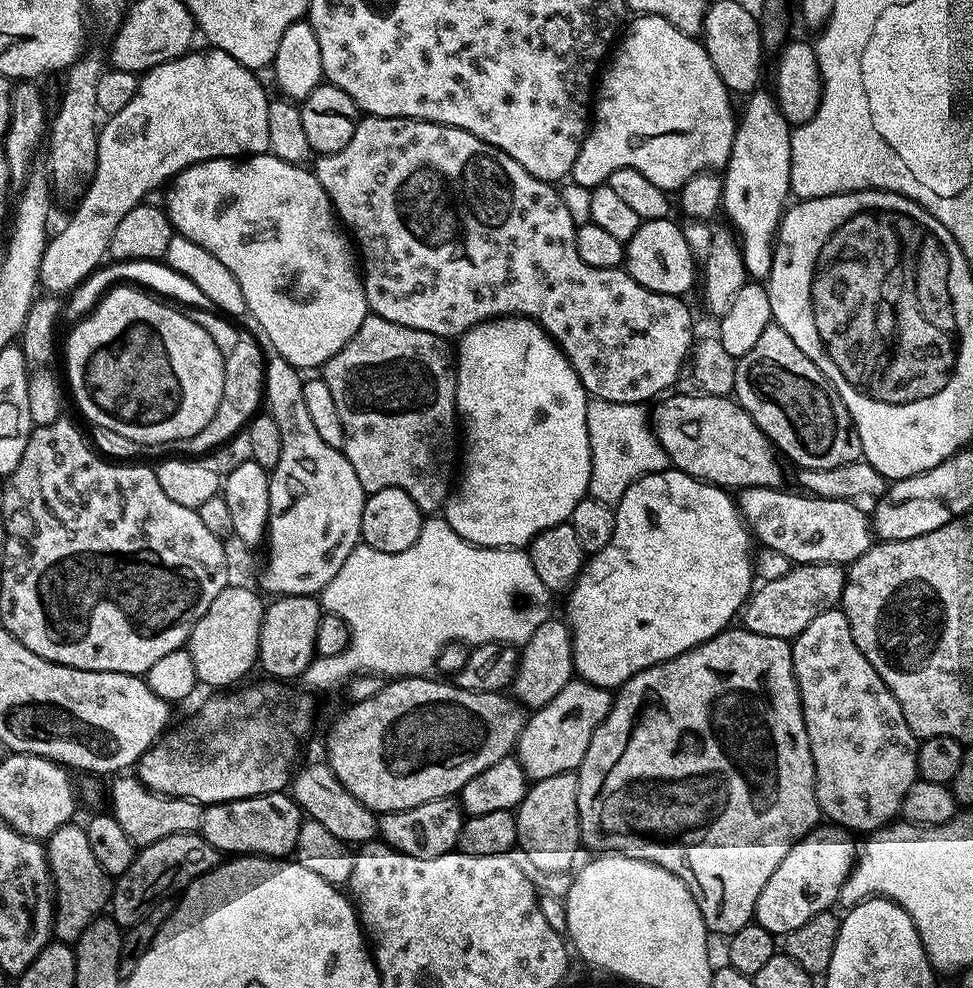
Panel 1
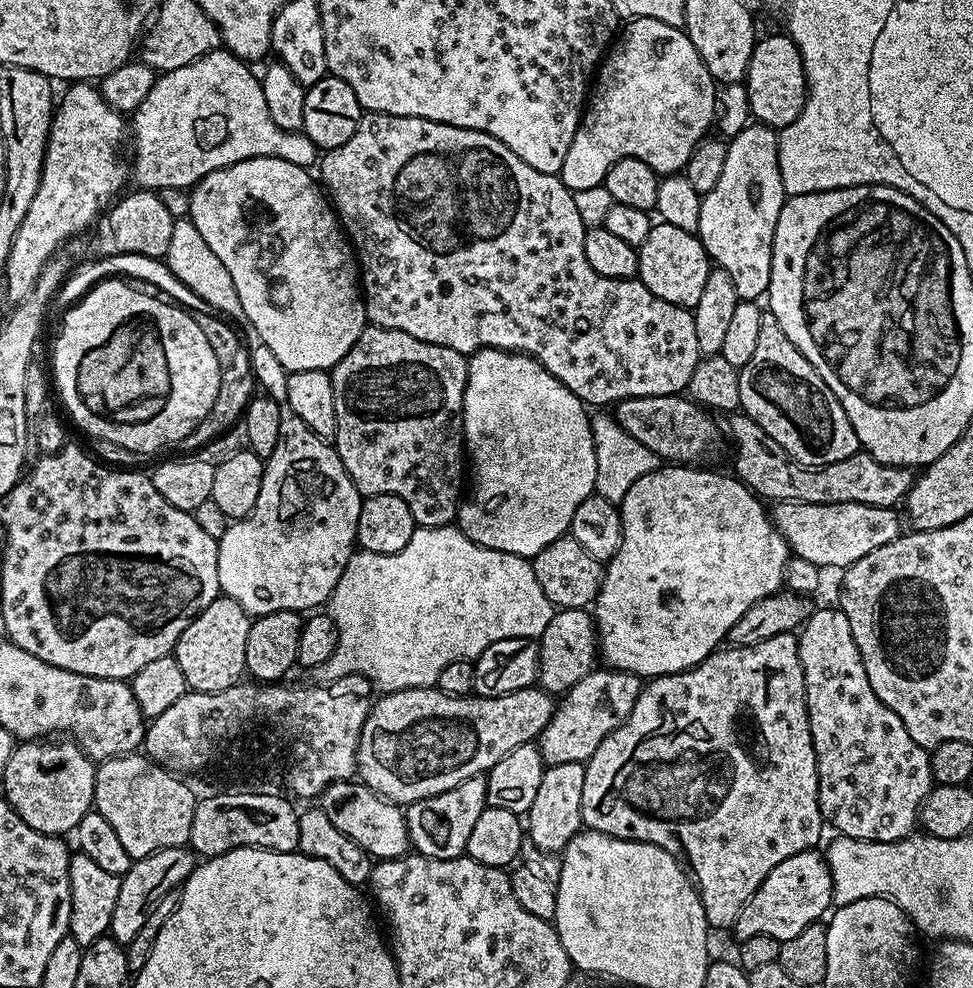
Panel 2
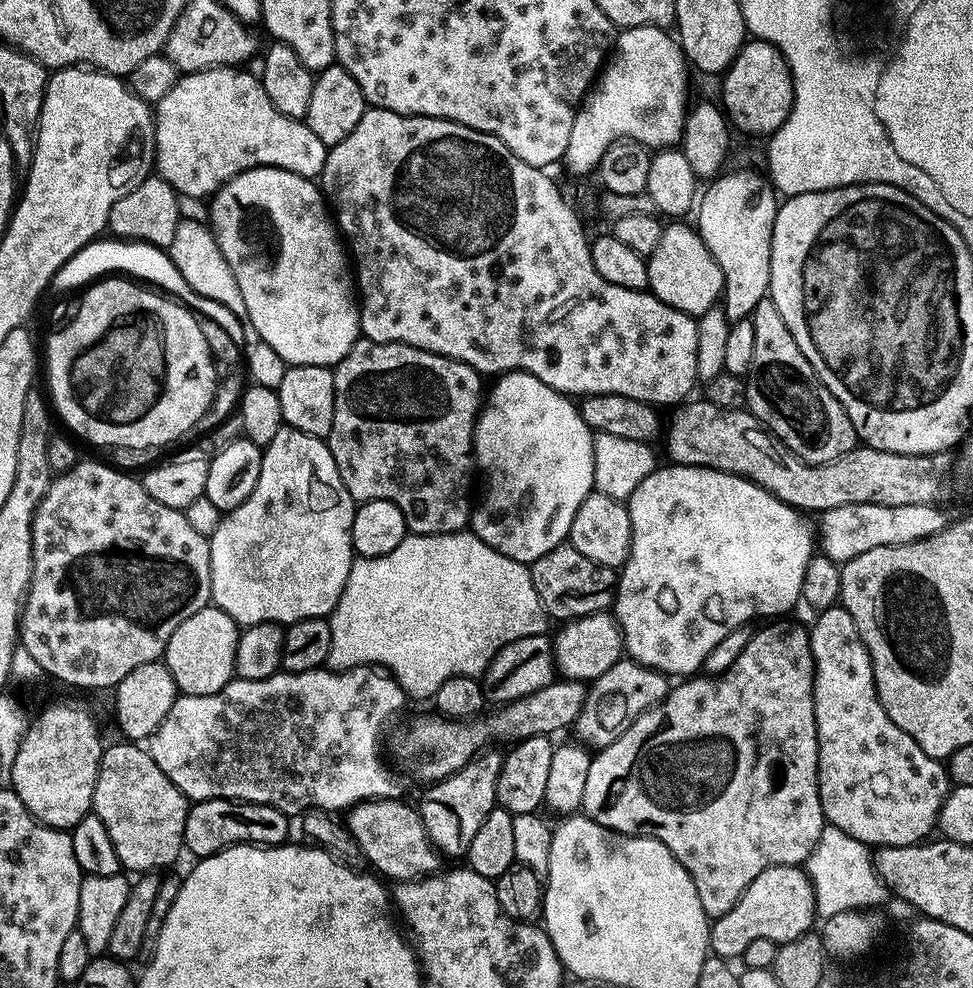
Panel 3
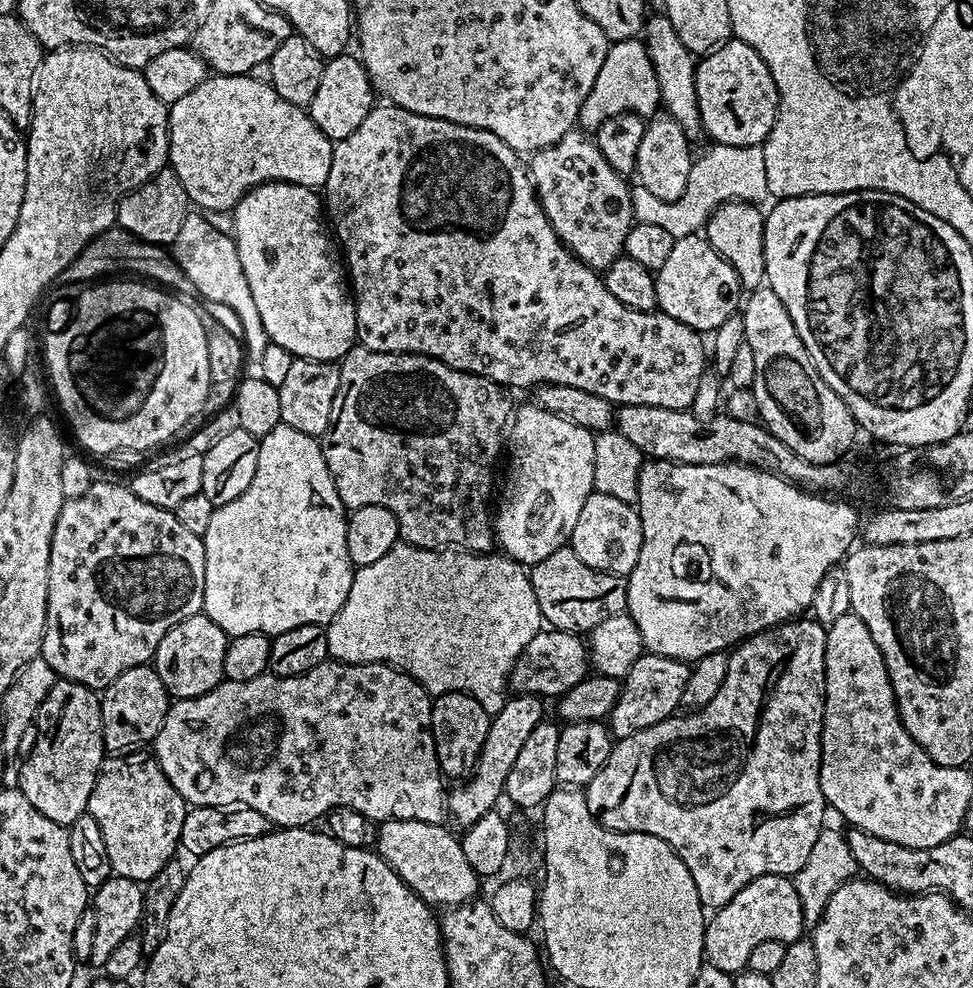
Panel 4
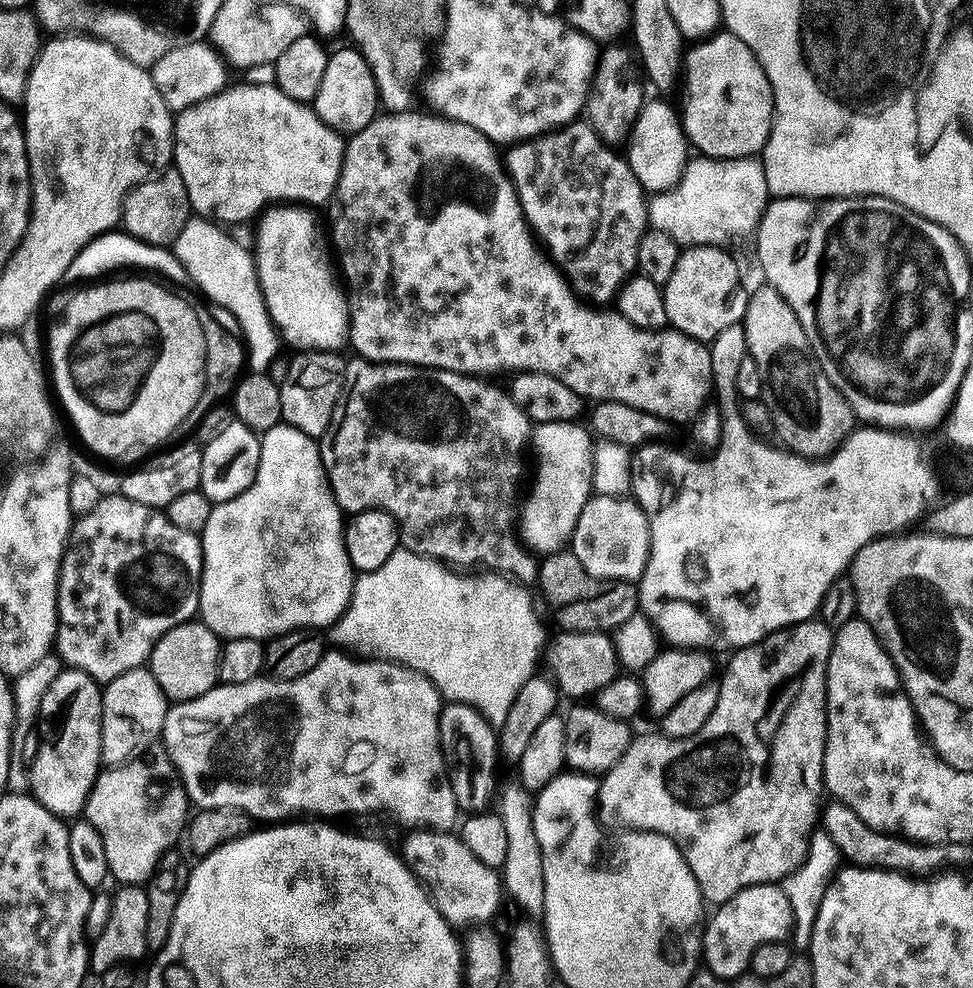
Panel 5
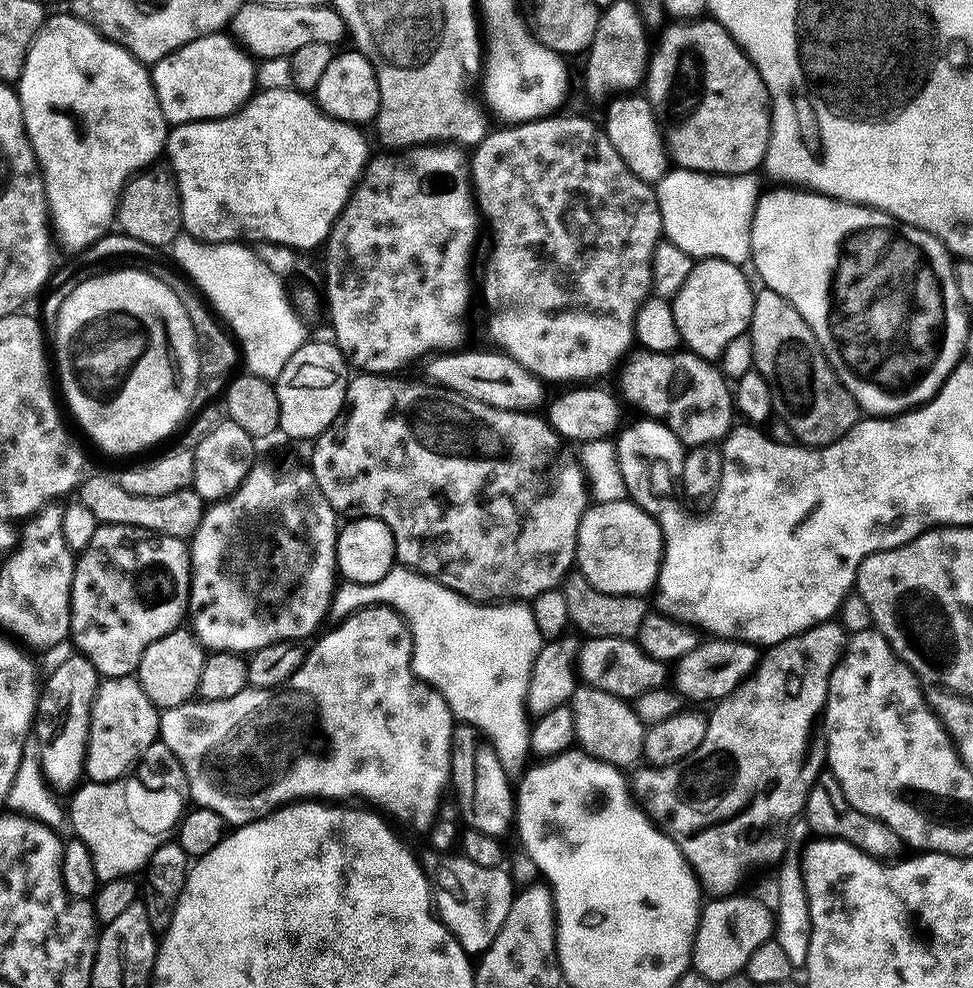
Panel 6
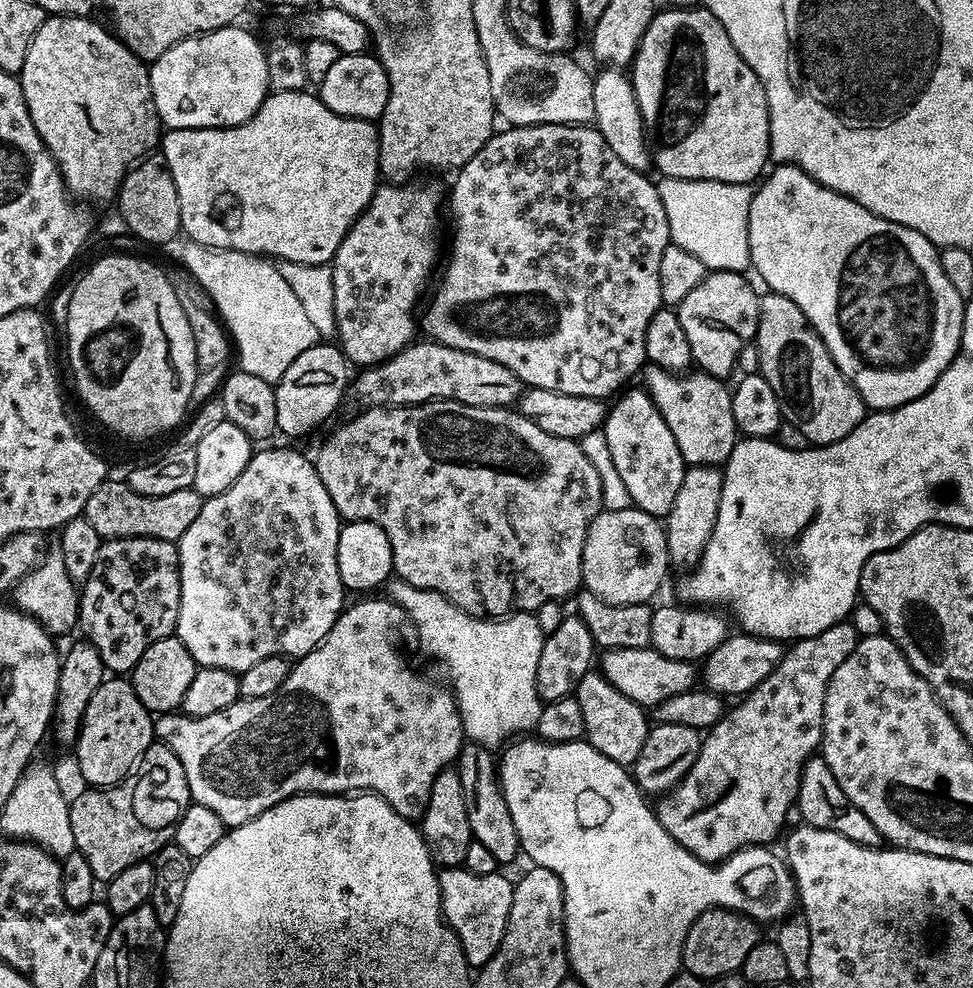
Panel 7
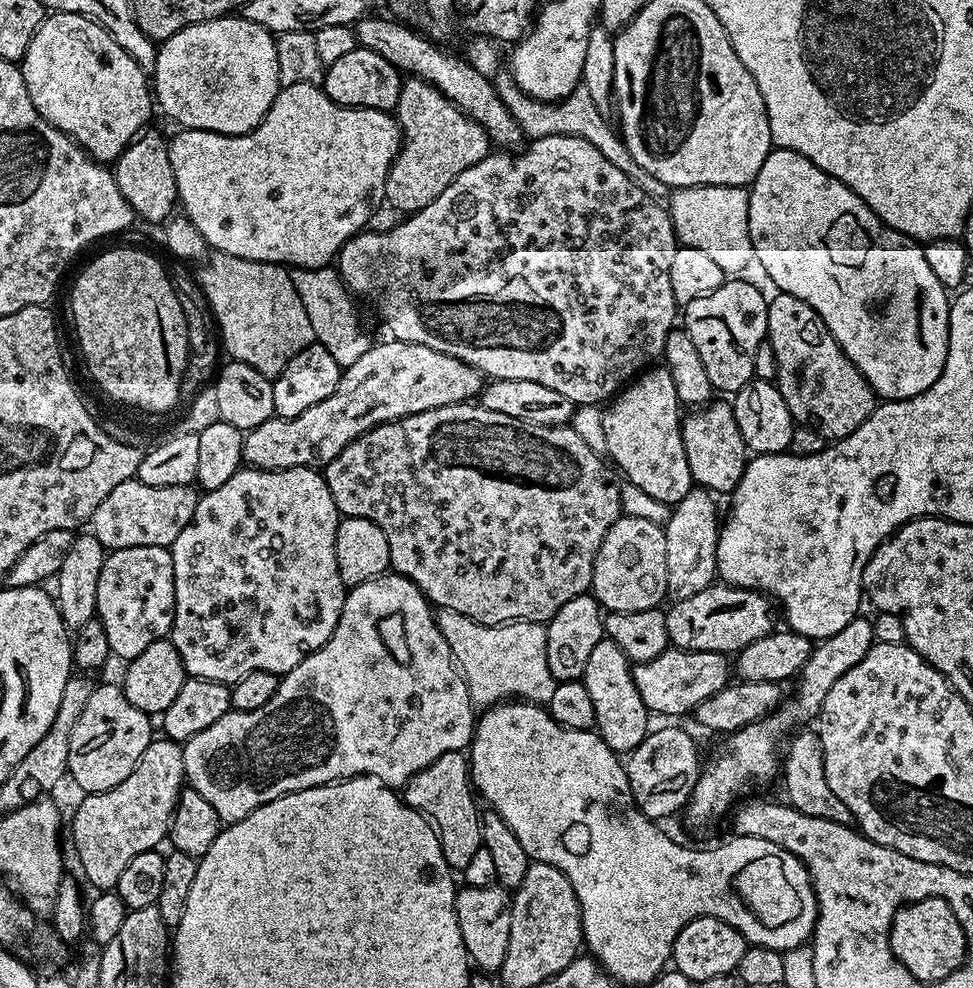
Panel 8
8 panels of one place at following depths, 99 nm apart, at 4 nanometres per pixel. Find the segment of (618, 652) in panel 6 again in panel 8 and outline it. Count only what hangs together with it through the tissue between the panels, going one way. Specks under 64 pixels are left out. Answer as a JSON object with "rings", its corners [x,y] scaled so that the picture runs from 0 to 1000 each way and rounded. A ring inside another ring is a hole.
{"rings":[[[687,655],[676,666],[668,666],[668,670],[650,672],[652,694],[656,694],[656,702],[660,702],[660,711],[664,711],[667,722],[678,725],[703,725],[714,720],[717,711],[730,706],[730,702],[738,702],[750,690],[750,668],[745,661],[727,660],[726,658],[701,658]]]}

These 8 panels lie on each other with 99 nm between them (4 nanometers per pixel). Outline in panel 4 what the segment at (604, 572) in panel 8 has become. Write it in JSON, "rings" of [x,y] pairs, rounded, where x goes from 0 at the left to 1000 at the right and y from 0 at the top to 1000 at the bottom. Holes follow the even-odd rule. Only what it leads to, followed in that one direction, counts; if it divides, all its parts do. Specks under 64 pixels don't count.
{"rings":[[[609,496],[602,504],[602,512],[594,519],[586,553],[602,573],[644,585],[656,569],[660,557],[660,528],[658,519],[651,511],[635,508],[627,500]]]}

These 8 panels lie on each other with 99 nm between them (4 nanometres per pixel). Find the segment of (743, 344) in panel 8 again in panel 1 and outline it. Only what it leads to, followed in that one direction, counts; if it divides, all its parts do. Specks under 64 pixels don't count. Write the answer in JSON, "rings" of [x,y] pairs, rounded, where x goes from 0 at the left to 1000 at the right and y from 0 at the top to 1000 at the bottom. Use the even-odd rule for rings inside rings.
{"rings":[[[691,221],[659,223],[655,235],[643,246],[640,270],[647,281],[664,289],[664,294],[702,301],[717,283],[717,263],[711,258],[713,252],[703,240],[703,231],[695,228]]]}

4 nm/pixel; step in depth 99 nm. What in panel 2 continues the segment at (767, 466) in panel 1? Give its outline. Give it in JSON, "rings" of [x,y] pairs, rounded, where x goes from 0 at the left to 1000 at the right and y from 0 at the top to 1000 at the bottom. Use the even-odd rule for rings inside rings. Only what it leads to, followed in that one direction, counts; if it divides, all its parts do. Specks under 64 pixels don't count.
{"rings":[[[703,399],[637,405],[632,410],[631,420],[650,443],[670,455],[679,466],[695,472],[714,471],[727,457],[734,456],[740,445],[740,437],[732,426],[733,418]]]}

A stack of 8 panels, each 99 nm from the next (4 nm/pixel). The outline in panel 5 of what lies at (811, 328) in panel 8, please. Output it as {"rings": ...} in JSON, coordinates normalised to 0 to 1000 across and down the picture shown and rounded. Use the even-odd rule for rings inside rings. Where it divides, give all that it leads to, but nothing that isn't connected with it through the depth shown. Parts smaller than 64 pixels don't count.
{"rings":[[[784,290],[772,293],[763,327],[769,347],[769,359],[775,366],[779,366],[779,379],[783,379],[783,395],[785,396],[783,404],[791,415],[791,419],[795,419],[798,441],[809,456],[816,457],[819,462],[831,464],[854,462],[878,435],[876,412],[857,391],[857,387],[849,383],[839,356],[835,352],[832,342],[828,334],[824,334],[824,326],[820,326],[814,311],[806,305],[804,298],[800,298],[798,291]]]}

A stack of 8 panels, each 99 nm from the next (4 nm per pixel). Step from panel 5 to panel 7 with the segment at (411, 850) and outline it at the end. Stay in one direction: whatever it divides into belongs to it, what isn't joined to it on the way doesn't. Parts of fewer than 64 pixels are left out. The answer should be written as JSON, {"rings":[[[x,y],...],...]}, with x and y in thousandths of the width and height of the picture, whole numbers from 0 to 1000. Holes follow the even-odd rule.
{"rings":[[[479,878],[457,879],[452,888],[452,918],[456,930],[466,945],[473,950],[473,960],[482,981],[492,982],[497,979],[512,962],[520,945],[526,916],[527,892],[514,887],[513,882],[504,885],[487,885]]]}

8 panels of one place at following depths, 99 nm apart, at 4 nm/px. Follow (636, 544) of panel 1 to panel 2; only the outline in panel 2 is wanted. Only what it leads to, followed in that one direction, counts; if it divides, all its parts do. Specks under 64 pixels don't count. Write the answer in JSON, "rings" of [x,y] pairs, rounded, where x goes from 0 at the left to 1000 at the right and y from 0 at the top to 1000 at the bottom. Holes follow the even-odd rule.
{"rings":[[[679,472],[668,480],[660,480],[660,484],[656,484],[656,488],[652,488],[652,492],[643,496],[643,504],[635,512],[639,524],[639,553],[635,553],[635,561],[624,568],[621,588],[613,603],[610,627],[616,667],[634,680],[651,680],[659,686],[669,686],[703,680],[717,674],[720,668],[728,665],[729,660],[737,659],[738,654],[745,651],[750,634],[754,634],[754,630],[758,630],[758,626],[763,626],[763,621],[767,621],[767,617],[771,617],[775,609],[783,609],[783,605],[794,603],[803,598],[806,591],[806,578],[812,566],[812,556],[793,529],[790,515],[784,512],[786,513],[782,503],[752,480],[743,482],[740,478],[723,478],[719,472]]]}

